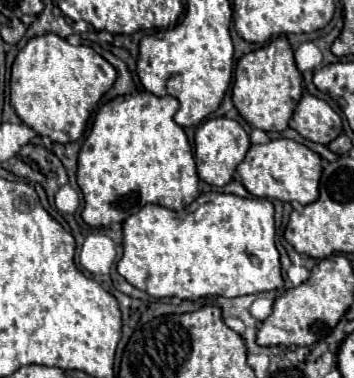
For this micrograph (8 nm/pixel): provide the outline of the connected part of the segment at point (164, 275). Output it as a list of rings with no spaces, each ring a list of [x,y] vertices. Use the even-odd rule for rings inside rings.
[[[209,191],[203,193],[191,207],[183,211],[171,211],[161,205],[145,205],[139,213],[131,215],[123,223],[123,257],[117,263],[119,275],[123,275],[133,287],[147,291],[151,297],[241,297],[249,293],[283,289],[279,251],[275,247],[275,223],[273,203],[269,199],[245,199],[237,195]]]

